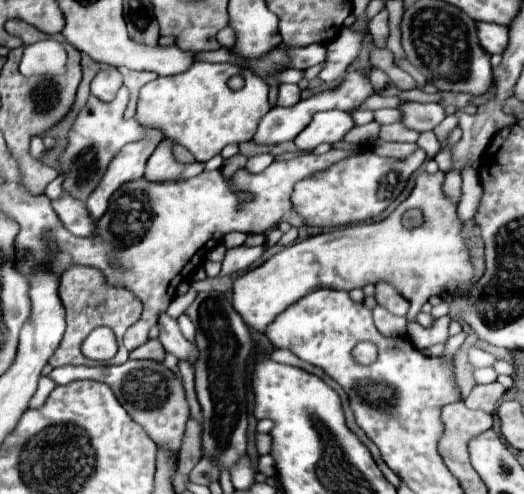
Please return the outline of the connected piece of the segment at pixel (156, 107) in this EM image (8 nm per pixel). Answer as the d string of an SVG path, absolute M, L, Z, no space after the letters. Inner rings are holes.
M194 63L188 71L158 77L140 91L136 119L142 125L158 127L166 137L184 145L198 161L210 161L228 143L250 141L256 133L258 121L270 109L268 85L250 69L228 63ZM232 75L244 77L244 87L232 91L226 81Z

